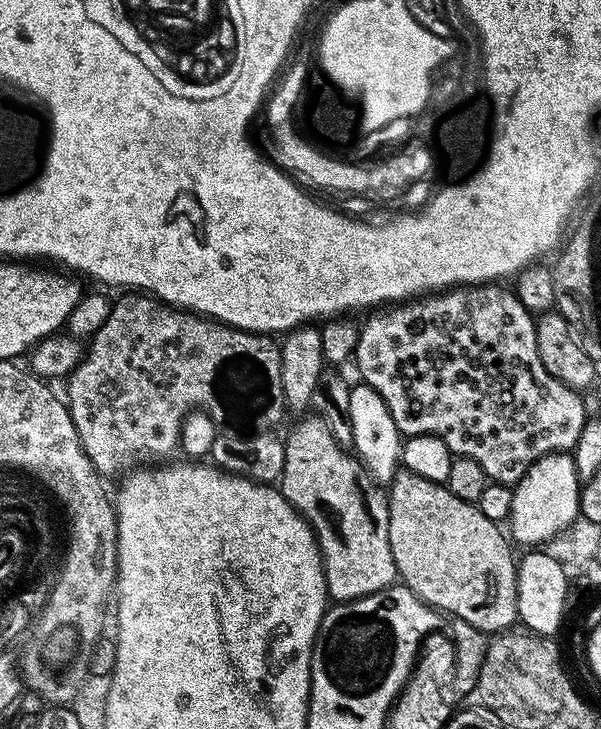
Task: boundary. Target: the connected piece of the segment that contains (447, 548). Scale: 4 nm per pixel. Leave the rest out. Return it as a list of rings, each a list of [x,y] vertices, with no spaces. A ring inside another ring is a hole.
[[[403,466],[397,469],[386,495],[391,554],[401,583],[437,611],[448,612],[451,617],[469,622],[483,632],[495,634],[513,627],[519,619],[517,561],[507,533],[500,530],[501,525],[482,514],[477,503],[464,501],[455,496],[447,485],[430,482]]]

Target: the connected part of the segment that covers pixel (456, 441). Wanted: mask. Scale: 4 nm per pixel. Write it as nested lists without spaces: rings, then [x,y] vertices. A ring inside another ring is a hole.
[[[499,283],[478,284],[475,286],[457,286],[435,294],[425,294],[419,298],[413,298],[407,302],[397,303],[387,310],[376,310],[372,316],[360,328],[360,337],[356,343],[356,355],[354,365],[360,371],[359,379],[368,384],[386,402],[394,422],[398,426],[401,437],[410,436],[437,436],[452,451],[453,457],[473,459],[480,464],[489,481],[514,486],[526,474],[526,470],[534,462],[538,462],[543,456],[549,456],[552,452],[571,453],[578,442],[578,434],[582,434],[582,426],[585,422],[583,412],[582,395],[575,388],[567,388],[562,382],[558,382],[542,366],[542,358],[538,358],[538,342],[536,341],[536,320],[533,313],[516,297],[511,287],[500,288]]]

